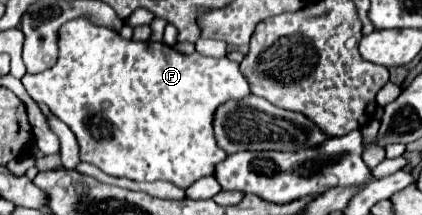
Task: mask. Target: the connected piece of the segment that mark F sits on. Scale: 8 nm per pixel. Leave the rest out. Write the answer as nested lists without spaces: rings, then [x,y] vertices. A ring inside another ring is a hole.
[[[79,16],[69,20],[67,24],[61,26],[59,30],[59,60],[53,68],[39,72],[39,74],[25,74],[21,80],[27,88],[27,92],[31,94],[31,98],[39,104],[45,104],[49,108],[51,114],[55,114],[61,122],[65,122],[73,134],[79,140],[81,146],[81,160],[95,164],[97,168],[101,168],[103,172],[107,172],[109,176],[121,176],[137,182],[153,182],[153,180],[167,180],[173,182],[179,188],[187,188],[191,186],[195,180],[203,178],[203,176],[211,176],[215,170],[215,164],[219,164],[221,160],[225,160],[227,152],[223,152],[215,138],[213,138],[213,114],[217,110],[217,106],[221,106],[223,102],[231,100],[231,98],[243,98],[247,94],[251,94],[249,84],[245,80],[245,76],[239,70],[237,62],[231,62],[229,58],[209,58],[209,56],[201,56],[199,52],[193,54],[181,54],[175,48],[163,44],[163,42],[135,42],[135,40],[125,40],[119,36],[119,32],[99,26],[95,22],[91,22],[91,18],[87,16]]]

